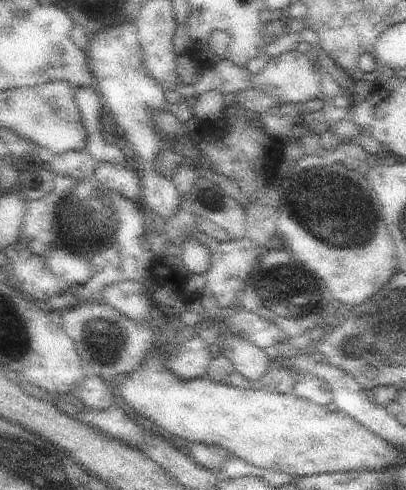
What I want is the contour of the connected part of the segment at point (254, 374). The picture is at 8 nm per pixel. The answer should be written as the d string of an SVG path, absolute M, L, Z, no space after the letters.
M239 334L225 335L222 339L223 349L219 355L226 357L233 369L246 379L254 383L262 380L271 363L271 352L259 349Z

